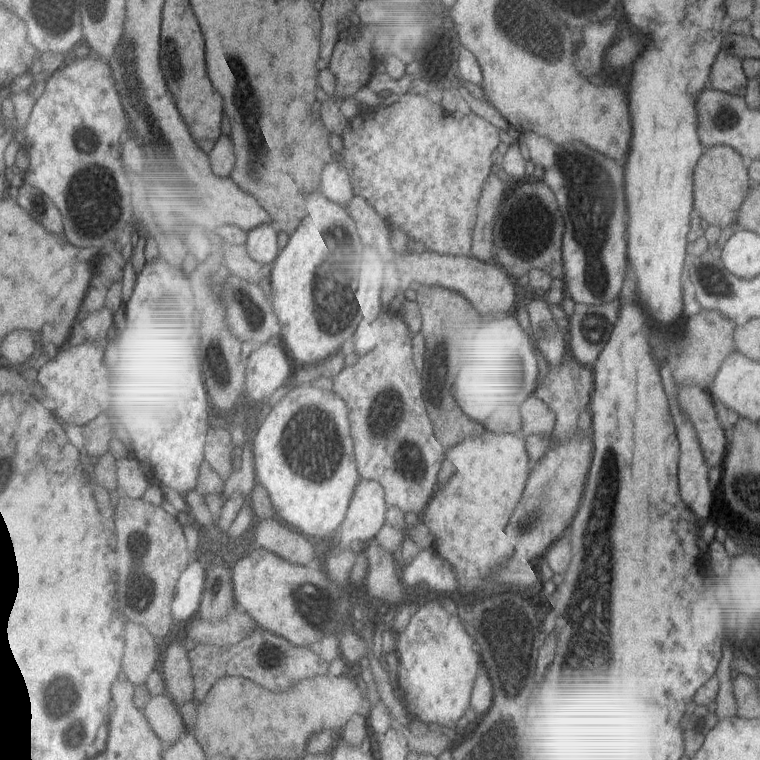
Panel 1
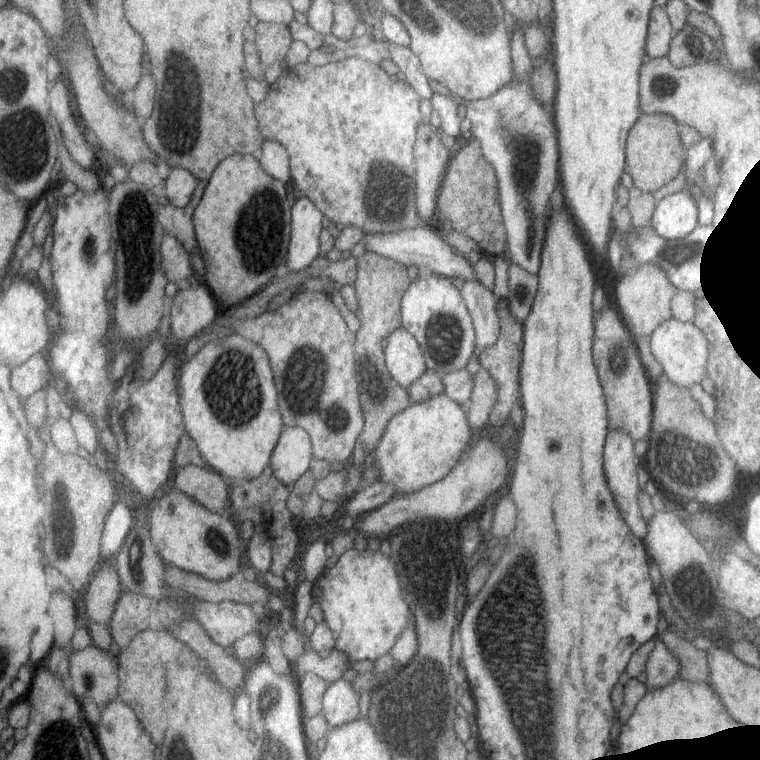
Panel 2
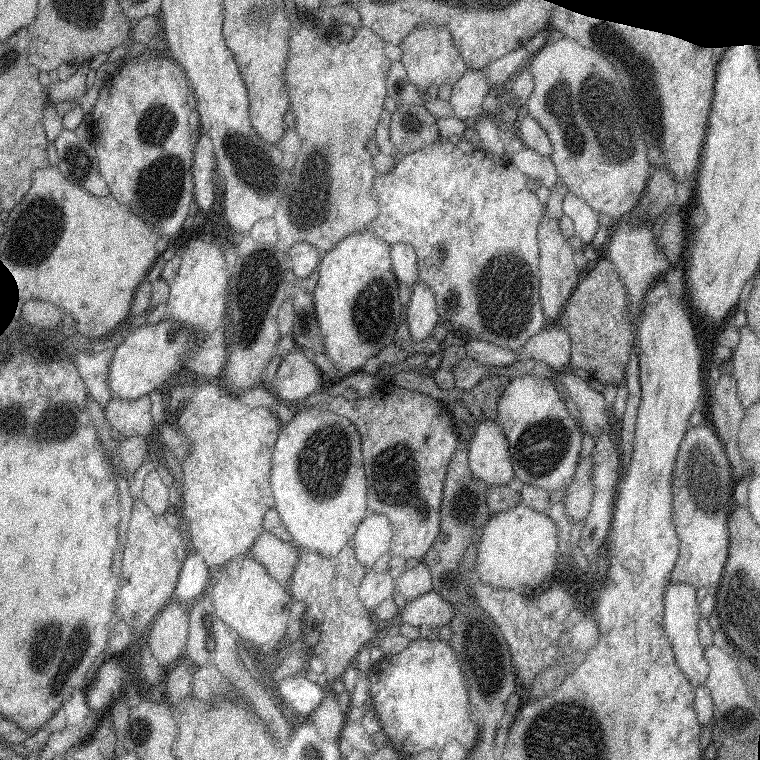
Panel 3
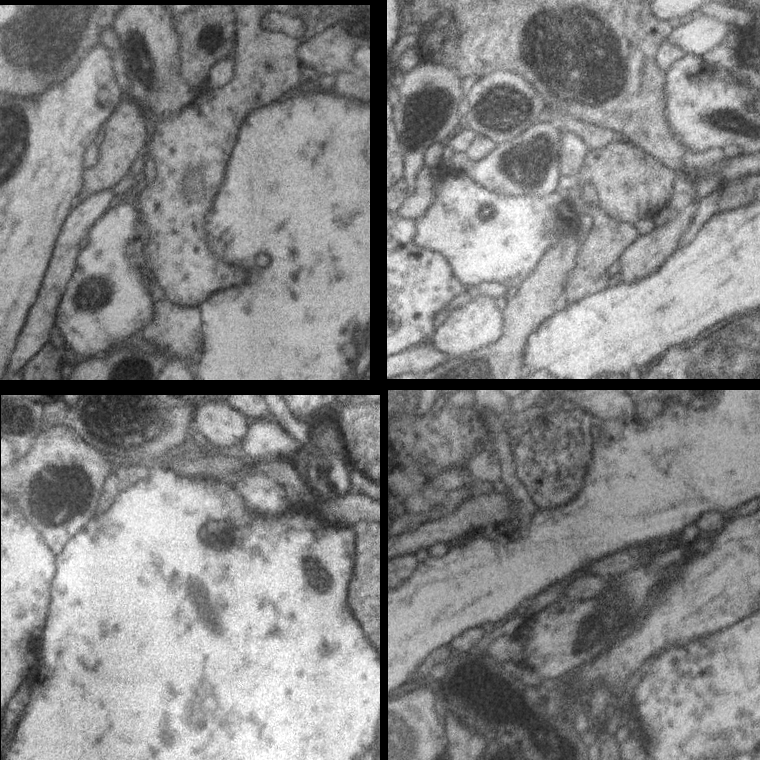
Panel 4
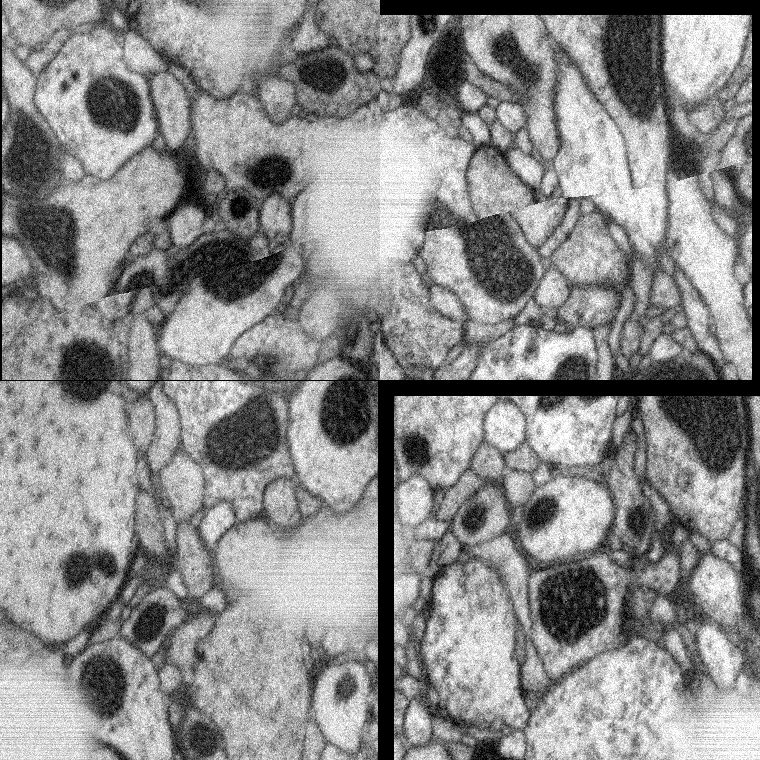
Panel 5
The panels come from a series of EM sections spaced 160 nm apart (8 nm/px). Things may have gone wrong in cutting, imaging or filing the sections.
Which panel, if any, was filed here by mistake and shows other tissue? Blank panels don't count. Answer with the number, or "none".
4

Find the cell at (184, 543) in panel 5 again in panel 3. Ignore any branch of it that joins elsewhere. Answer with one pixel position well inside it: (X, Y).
(167, 638)

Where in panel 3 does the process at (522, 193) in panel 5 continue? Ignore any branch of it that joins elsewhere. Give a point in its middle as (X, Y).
(556, 265)

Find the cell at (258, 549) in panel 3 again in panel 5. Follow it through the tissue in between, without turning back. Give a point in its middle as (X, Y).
(281, 508)

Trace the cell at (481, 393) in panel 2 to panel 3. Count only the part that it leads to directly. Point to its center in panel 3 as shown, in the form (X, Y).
(578, 500)

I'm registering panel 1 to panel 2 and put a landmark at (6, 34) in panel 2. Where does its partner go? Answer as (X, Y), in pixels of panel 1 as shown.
(91, 85)

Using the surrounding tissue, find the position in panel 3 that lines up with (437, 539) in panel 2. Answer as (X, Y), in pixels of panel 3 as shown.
(495, 647)

